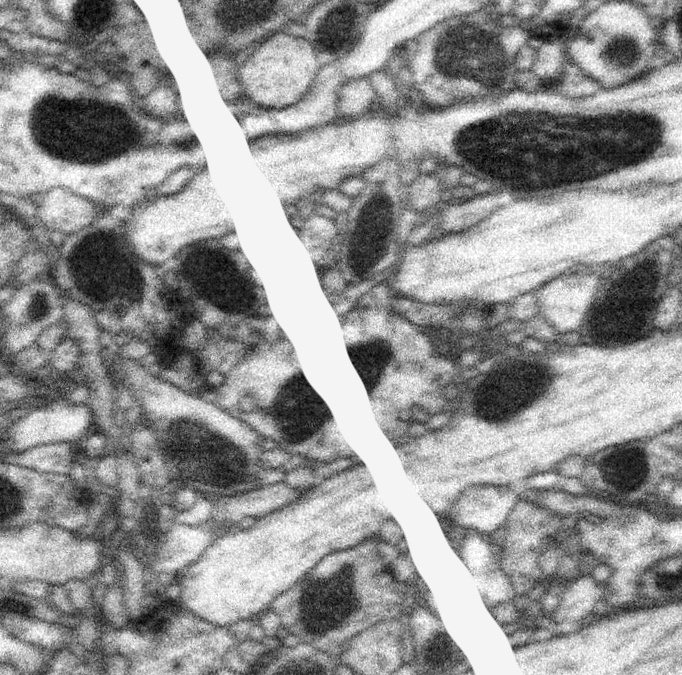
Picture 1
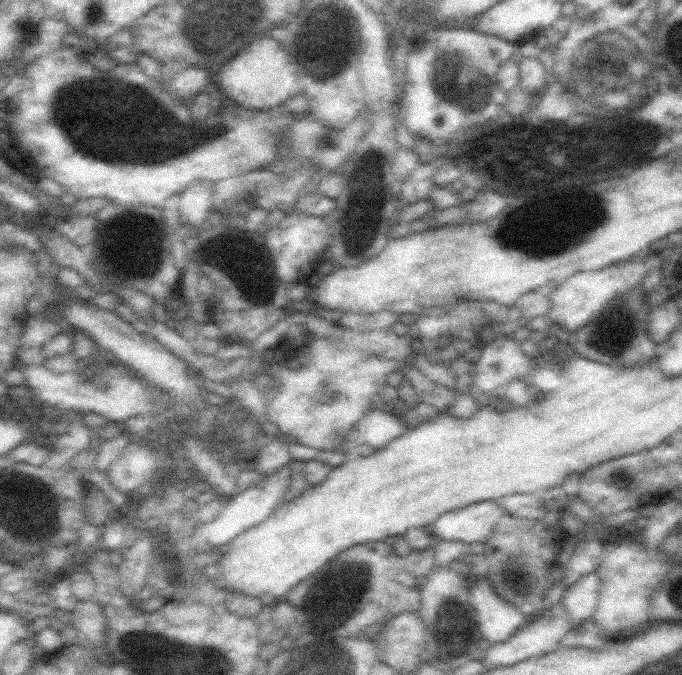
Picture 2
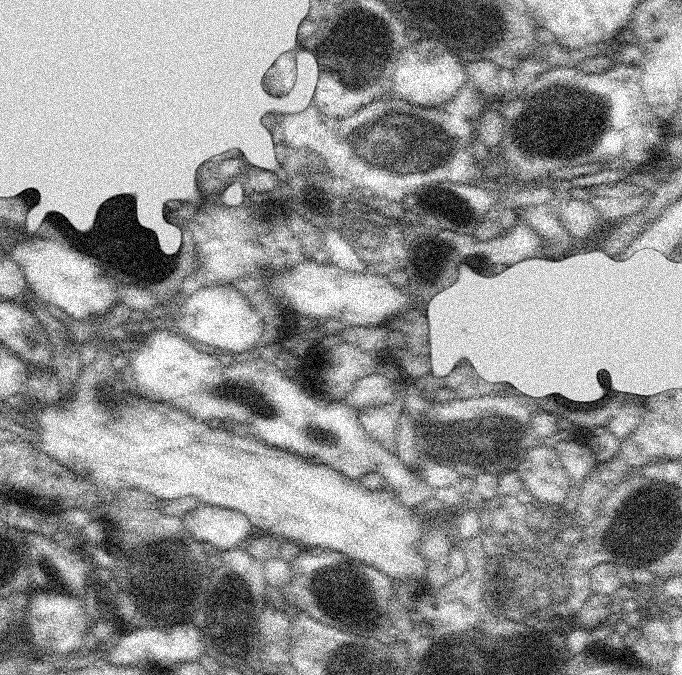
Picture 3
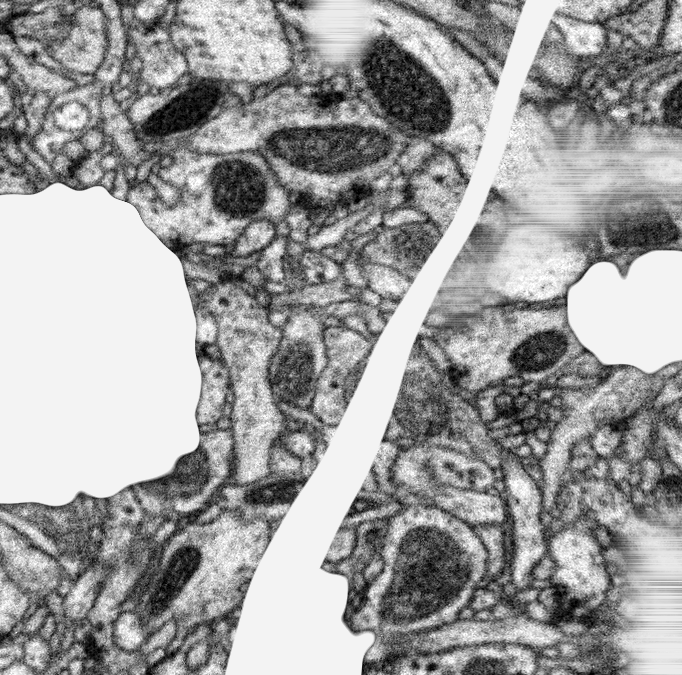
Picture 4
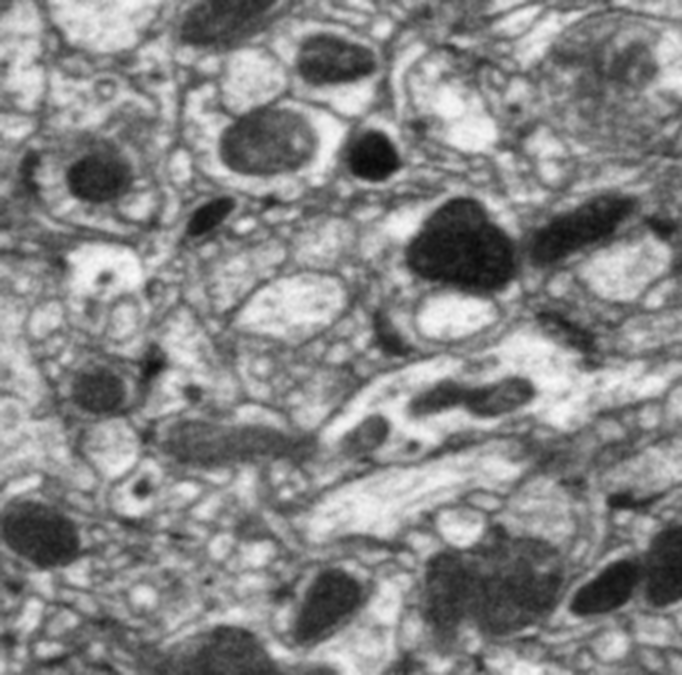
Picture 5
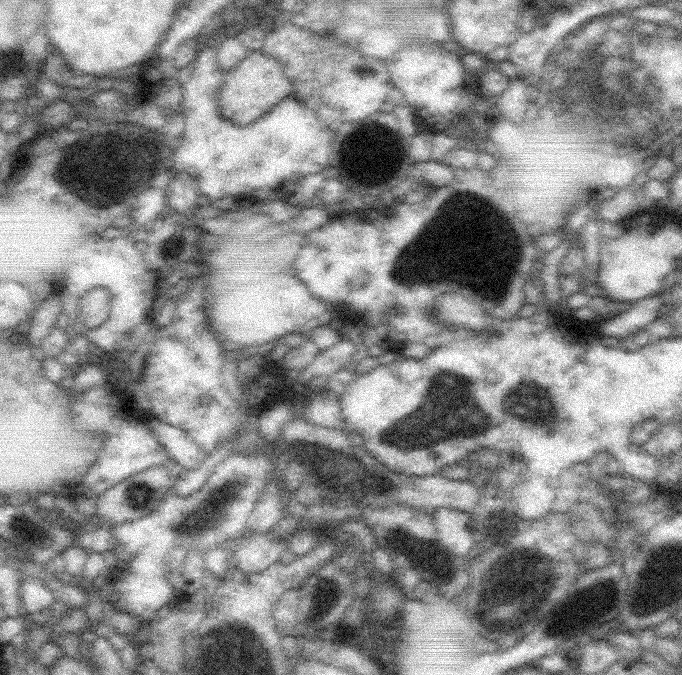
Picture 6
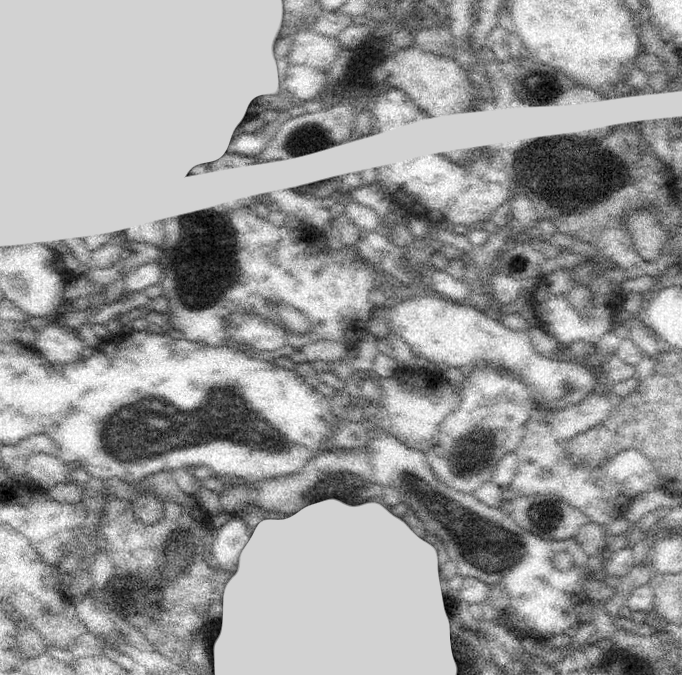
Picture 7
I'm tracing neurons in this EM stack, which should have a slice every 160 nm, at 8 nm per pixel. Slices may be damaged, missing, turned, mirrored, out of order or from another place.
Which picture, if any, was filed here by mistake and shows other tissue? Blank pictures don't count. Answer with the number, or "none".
4

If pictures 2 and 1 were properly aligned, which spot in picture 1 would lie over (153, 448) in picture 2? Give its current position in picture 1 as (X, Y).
(134, 458)

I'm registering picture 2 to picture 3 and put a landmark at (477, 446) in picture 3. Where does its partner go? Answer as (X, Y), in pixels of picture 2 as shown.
(204, 446)

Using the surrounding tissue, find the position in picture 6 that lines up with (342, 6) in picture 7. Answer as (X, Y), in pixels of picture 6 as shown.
(338, 14)

